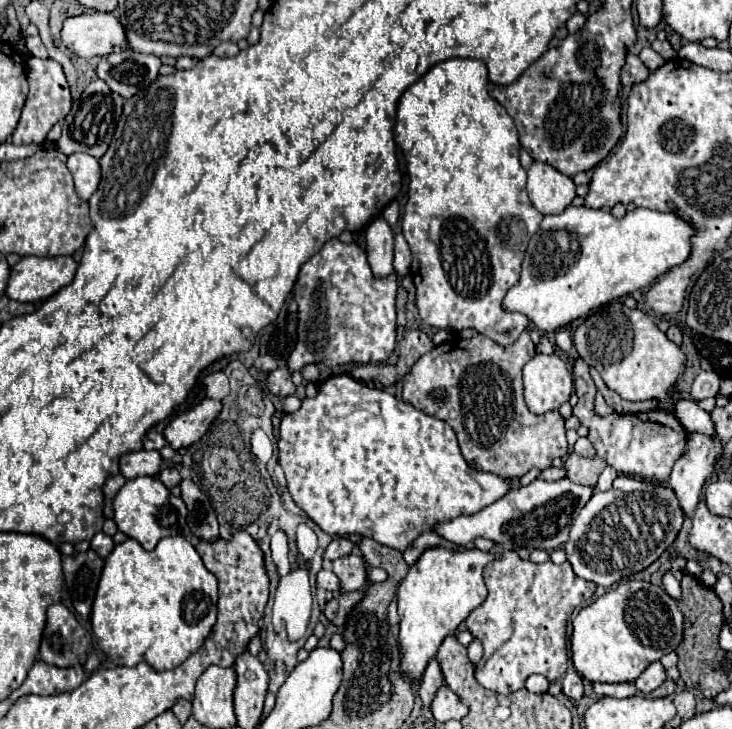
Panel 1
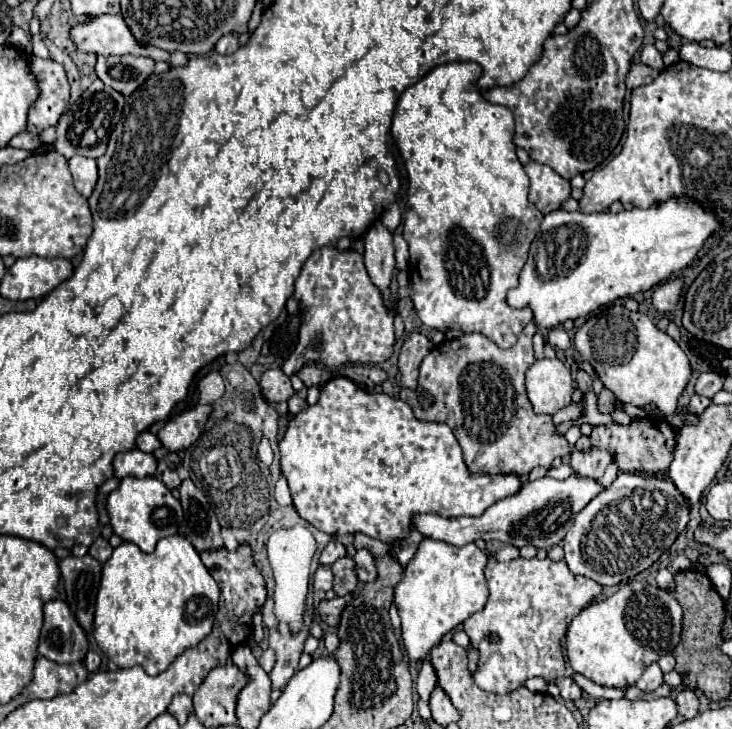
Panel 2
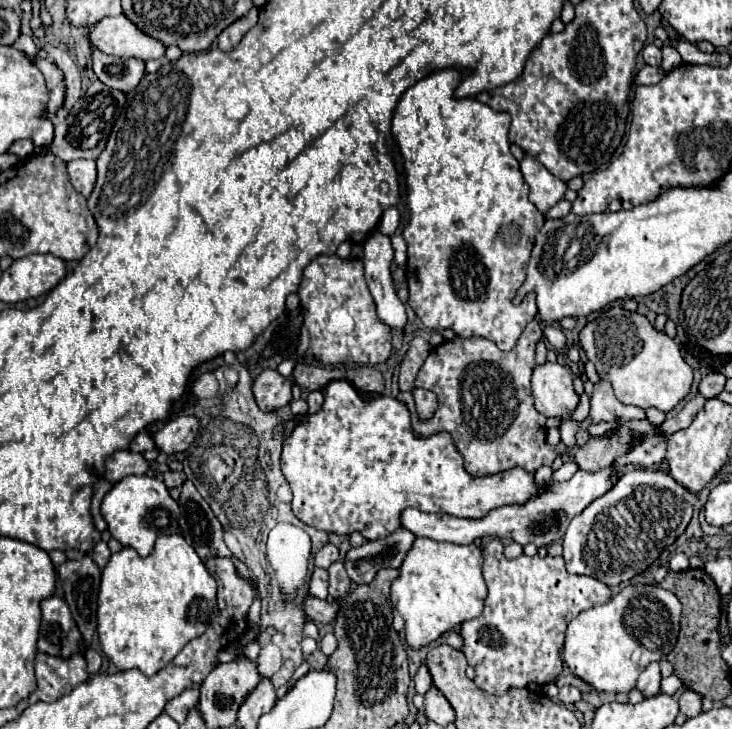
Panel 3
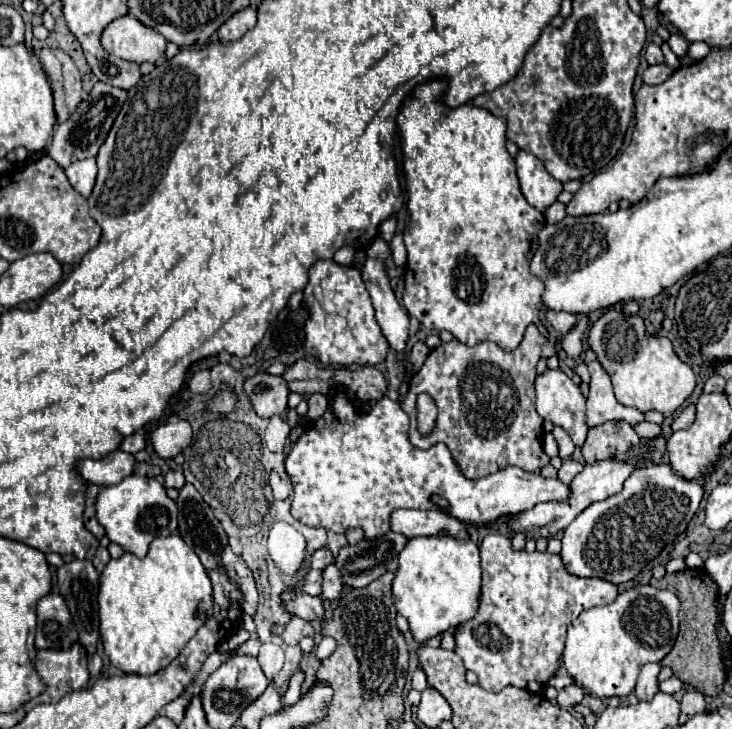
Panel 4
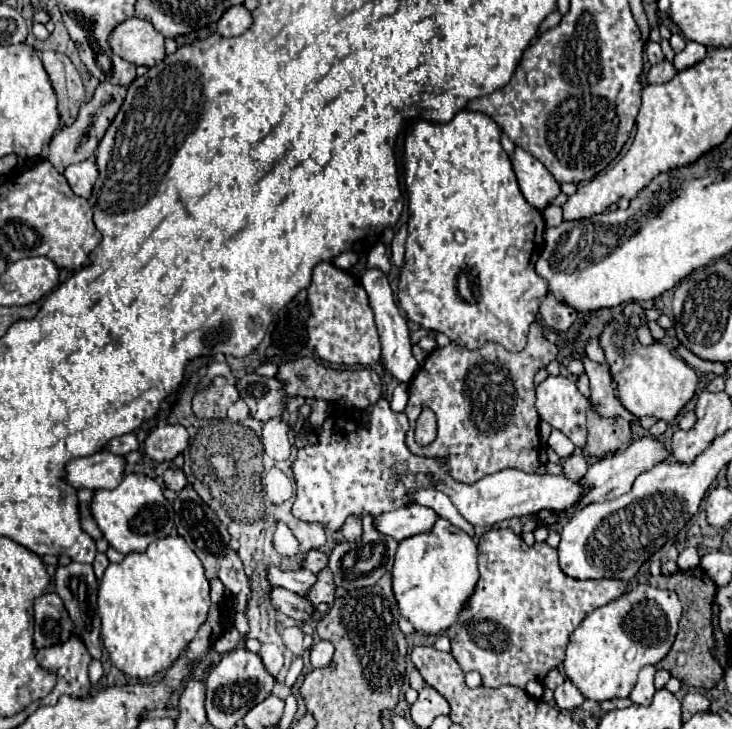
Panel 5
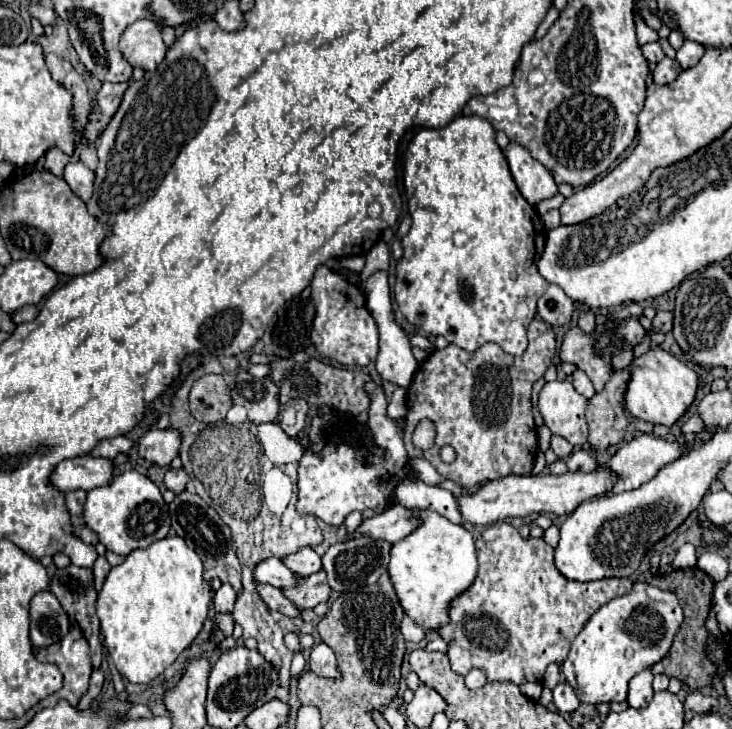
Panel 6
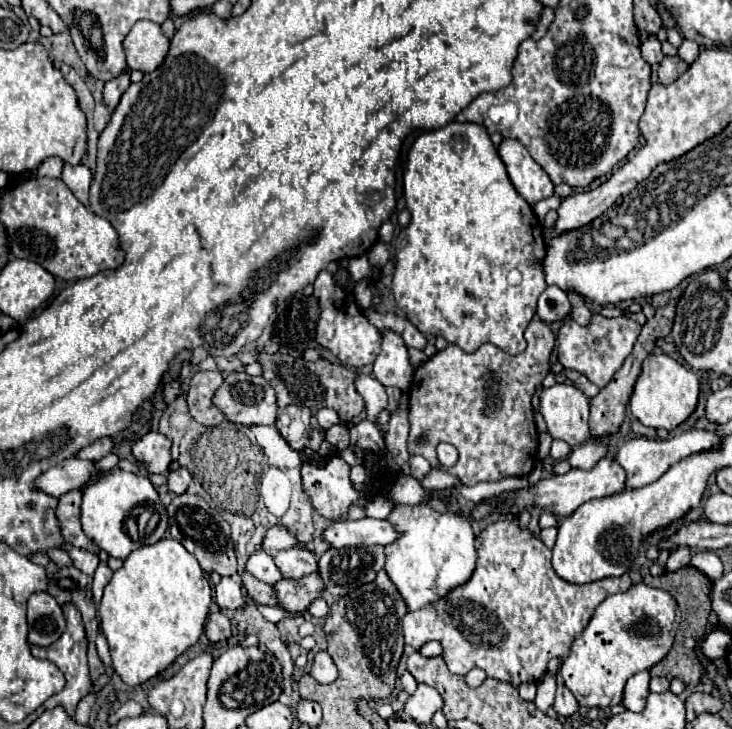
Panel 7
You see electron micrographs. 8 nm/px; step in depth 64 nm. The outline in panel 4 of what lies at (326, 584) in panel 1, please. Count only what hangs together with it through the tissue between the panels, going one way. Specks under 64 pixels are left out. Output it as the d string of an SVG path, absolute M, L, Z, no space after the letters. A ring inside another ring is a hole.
M308 570L306 576L304 576L304 582L298 584L296 592L318 596L320 594L320 584L322 584L322 572L320 570Z

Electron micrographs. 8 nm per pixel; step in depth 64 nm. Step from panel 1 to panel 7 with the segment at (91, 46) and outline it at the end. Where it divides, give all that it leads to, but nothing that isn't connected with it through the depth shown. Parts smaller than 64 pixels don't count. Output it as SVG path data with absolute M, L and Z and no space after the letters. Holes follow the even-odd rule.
M138 20L128 38L124 40L124 52L130 70L154 72L166 58L170 40L164 36L160 24L150 20Z

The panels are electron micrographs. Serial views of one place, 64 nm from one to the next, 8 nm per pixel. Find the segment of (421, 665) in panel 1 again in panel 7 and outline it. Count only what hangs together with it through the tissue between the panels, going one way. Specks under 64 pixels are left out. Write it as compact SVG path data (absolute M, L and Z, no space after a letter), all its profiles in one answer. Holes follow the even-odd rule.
M450 496L446 512L436 512L428 504L404 506L396 504L386 518L400 538L384 548L386 572L404 596L410 610L424 608L444 596L458 584L464 584L476 566L477 551L474 548L474 530L464 516L460 502Z

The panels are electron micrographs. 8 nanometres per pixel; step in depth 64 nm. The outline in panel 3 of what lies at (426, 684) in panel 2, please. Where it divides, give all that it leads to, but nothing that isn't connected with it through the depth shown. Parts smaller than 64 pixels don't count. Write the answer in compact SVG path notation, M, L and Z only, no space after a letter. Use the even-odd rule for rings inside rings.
M422 664L414 676L414 686L416 686L416 692L418 694L424 694L430 686L432 686L432 678L428 674L428 668Z

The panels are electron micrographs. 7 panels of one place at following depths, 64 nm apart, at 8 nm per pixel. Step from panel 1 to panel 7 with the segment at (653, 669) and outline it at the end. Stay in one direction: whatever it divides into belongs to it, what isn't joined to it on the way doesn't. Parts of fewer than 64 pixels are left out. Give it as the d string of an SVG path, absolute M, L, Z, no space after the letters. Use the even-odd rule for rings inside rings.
M638 672L636 676L632 676L626 686L624 686L624 696L622 696L622 706L630 712L642 712L644 704L646 704L646 696L648 696L648 682L650 682L650 674Z

